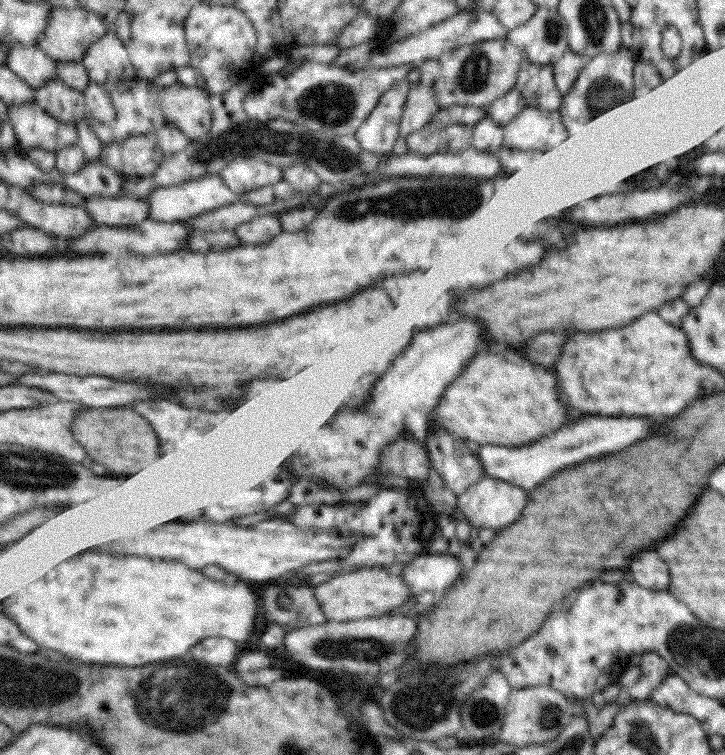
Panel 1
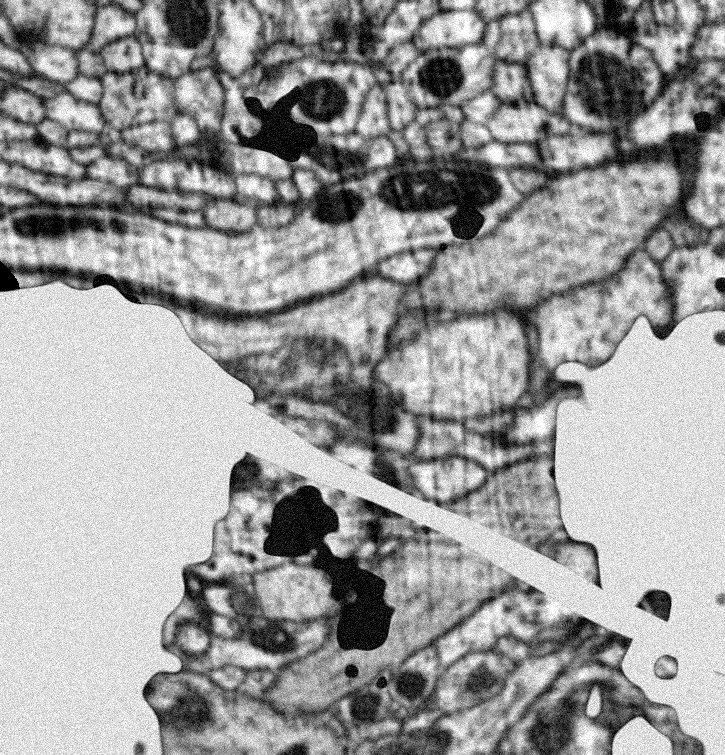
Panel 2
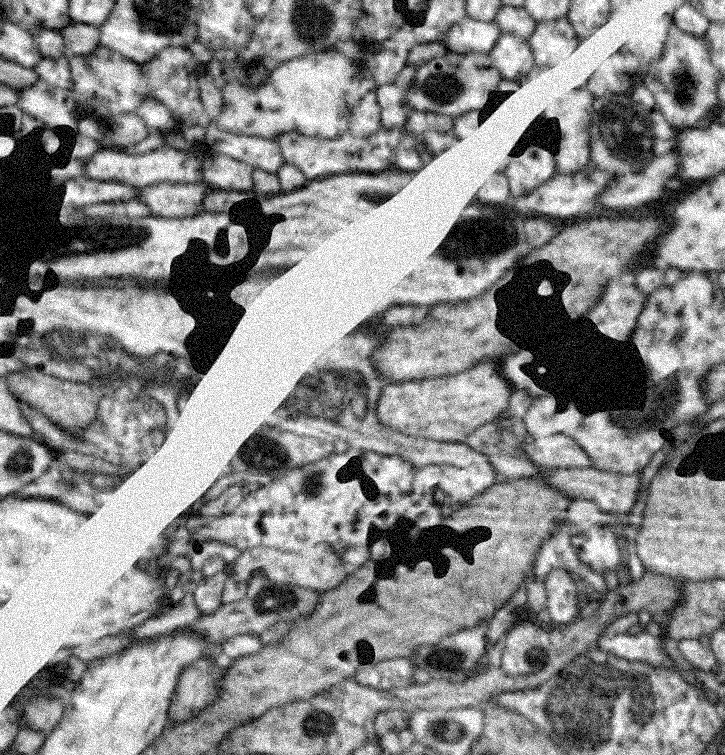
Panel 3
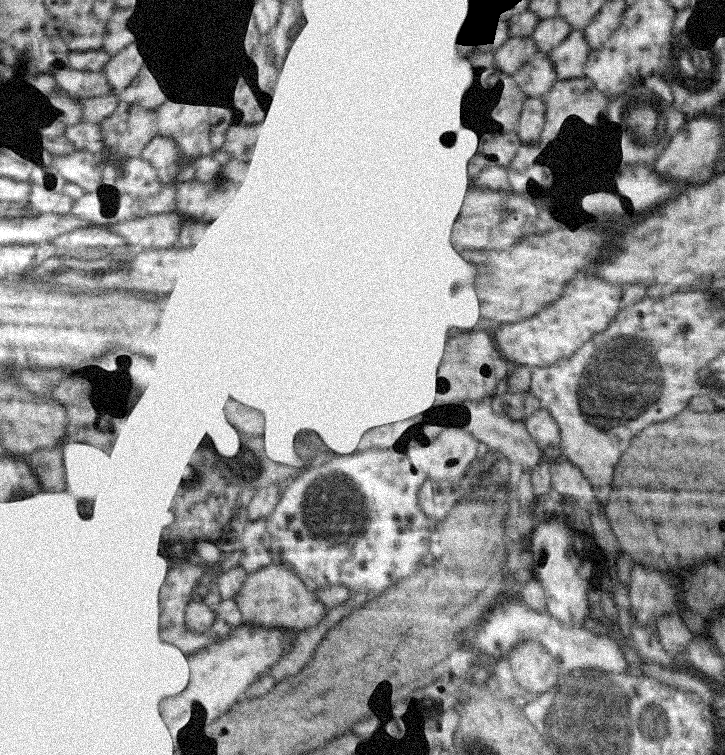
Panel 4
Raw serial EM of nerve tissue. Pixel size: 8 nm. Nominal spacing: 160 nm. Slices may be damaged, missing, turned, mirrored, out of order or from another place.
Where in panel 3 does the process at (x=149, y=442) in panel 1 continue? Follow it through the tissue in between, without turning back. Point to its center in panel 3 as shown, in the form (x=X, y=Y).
(x=74, y=405)

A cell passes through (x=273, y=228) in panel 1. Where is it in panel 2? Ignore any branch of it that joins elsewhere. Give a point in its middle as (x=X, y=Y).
(x=224, y=216)

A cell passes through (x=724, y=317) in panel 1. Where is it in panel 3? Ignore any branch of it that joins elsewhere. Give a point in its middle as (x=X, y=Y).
(x=622, y=419)

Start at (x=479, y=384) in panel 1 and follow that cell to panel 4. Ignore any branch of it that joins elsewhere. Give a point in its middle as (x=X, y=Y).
(x=470, y=366)

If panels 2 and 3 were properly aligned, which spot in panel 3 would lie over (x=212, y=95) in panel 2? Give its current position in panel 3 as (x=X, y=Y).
(x=187, y=85)

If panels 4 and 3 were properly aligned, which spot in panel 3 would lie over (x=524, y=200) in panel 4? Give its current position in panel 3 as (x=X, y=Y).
(x=517, y=218)

